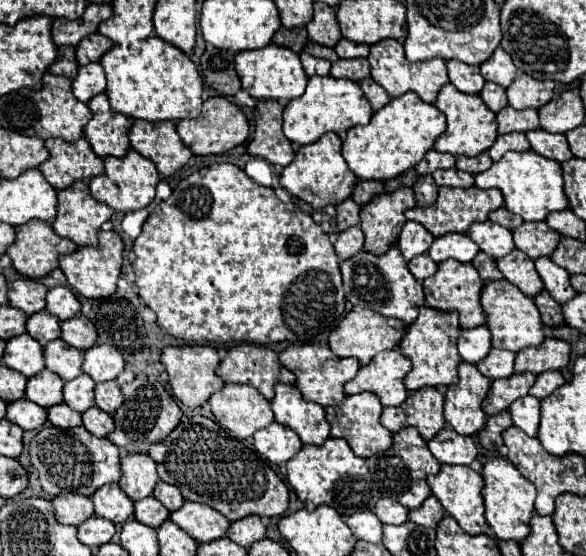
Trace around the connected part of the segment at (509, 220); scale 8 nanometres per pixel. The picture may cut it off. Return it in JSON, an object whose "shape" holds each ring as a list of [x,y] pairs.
{"shape":[[[500,207],[500,209],[492,211],[492,215],[490,215],[488,219],[490,219],[492,223],[498,223],[498,225],[504,225],[504,227],[510,227],[510,231],[512,231],[512,229],[516,229],[516,227],[520,227],[520,225],[524,223],[518,215],[508,213],[504,207]]]}

